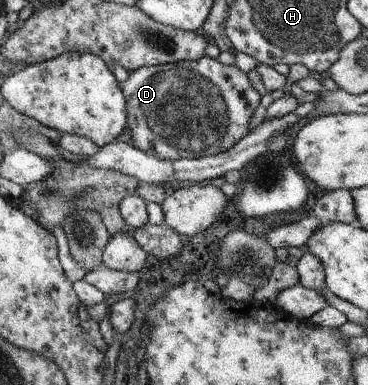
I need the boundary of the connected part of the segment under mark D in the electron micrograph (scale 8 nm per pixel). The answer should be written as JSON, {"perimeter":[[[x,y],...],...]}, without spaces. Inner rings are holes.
{"perimeter":[[[207,55],[195,61],[144,66],[129,72],[128,75],[120,84],[120,89],[125,99],[126,128],[130,131],[131,147],[147,155],[154,155],[161,161],[197,159],[227,151],[249,133],[250,118],[260,101],[260,96],[251,87],[243,71],[235,66],[223,65]]]}

